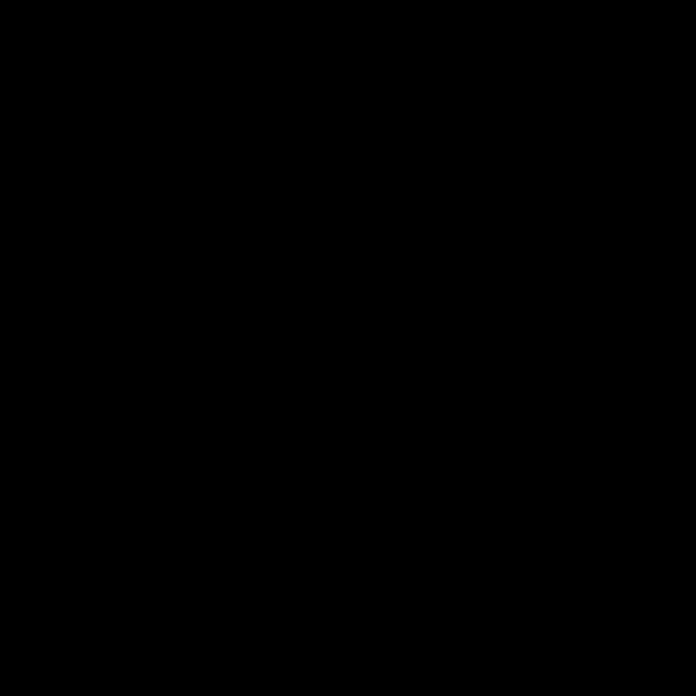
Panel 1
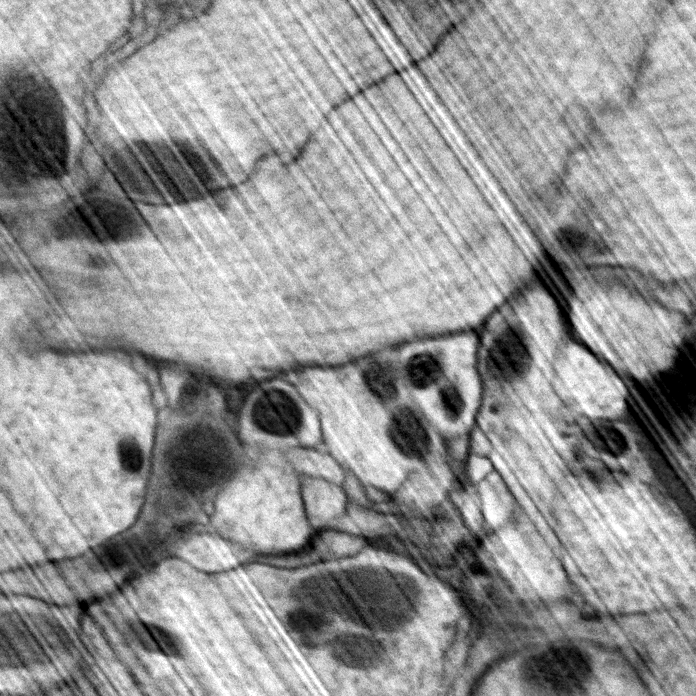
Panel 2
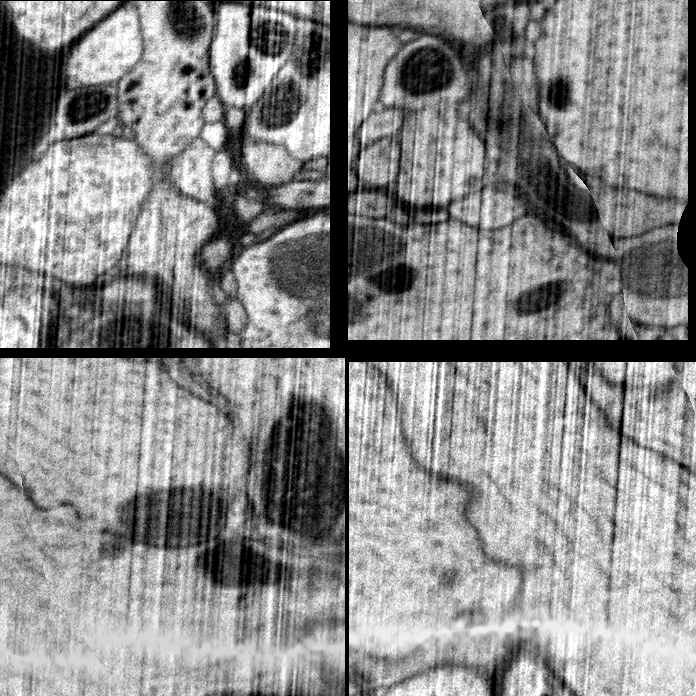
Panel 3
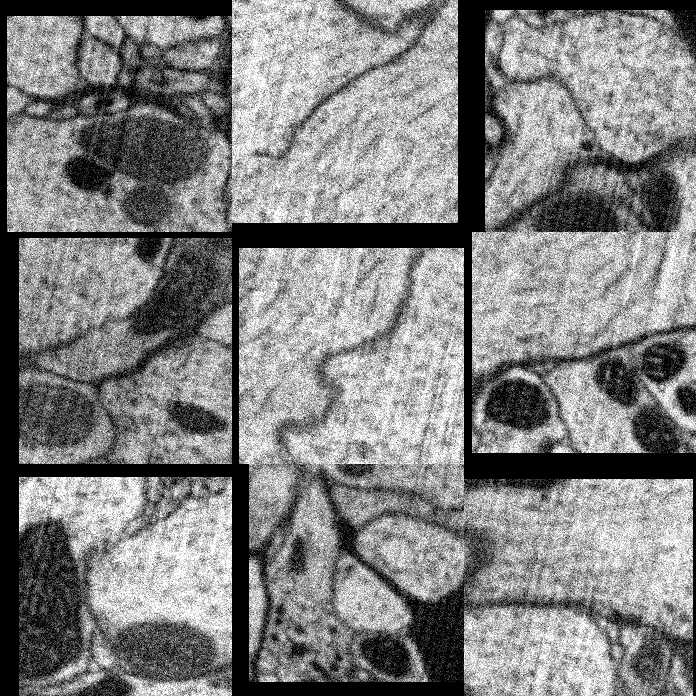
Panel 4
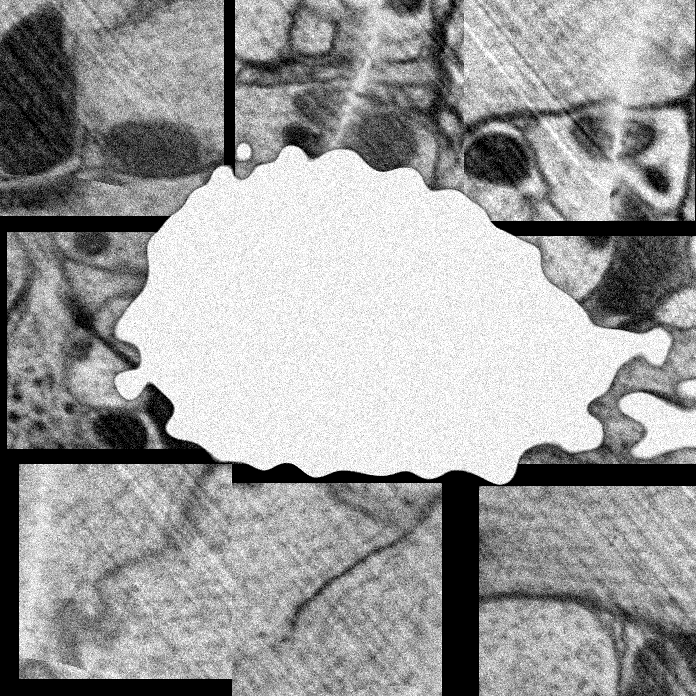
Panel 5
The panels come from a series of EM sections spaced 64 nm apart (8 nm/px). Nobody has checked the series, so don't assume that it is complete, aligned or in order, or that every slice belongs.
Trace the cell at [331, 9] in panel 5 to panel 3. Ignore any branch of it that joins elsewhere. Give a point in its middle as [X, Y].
[386, 124]

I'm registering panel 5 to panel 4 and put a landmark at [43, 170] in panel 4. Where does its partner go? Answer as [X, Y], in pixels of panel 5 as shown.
[257, 136]

